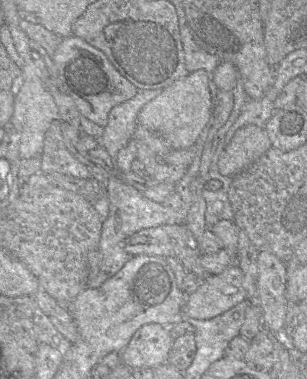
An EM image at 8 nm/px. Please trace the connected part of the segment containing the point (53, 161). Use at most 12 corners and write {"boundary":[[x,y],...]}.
{"boundary":[[61,123],[47,129],[40,172],[89,178],[64,144]]}

